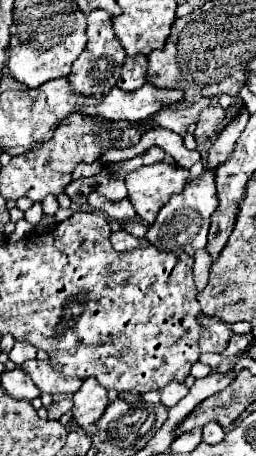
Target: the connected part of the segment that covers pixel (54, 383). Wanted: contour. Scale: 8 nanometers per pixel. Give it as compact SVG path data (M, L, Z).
M27 360L21 364L21 368L33 378L41 394L73 394L81 386L81 378L65 378L59 372L53 372L53 368L47 362L41 360Z

